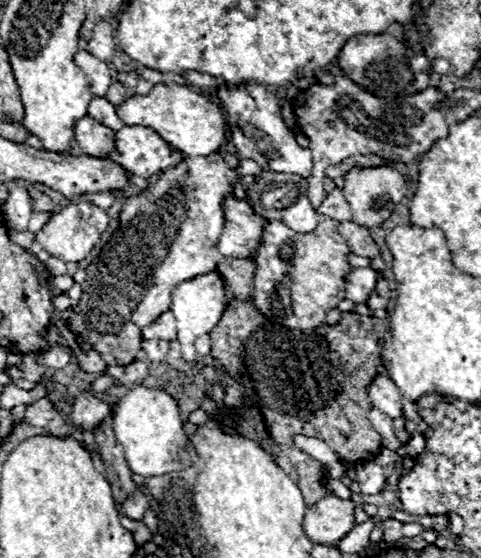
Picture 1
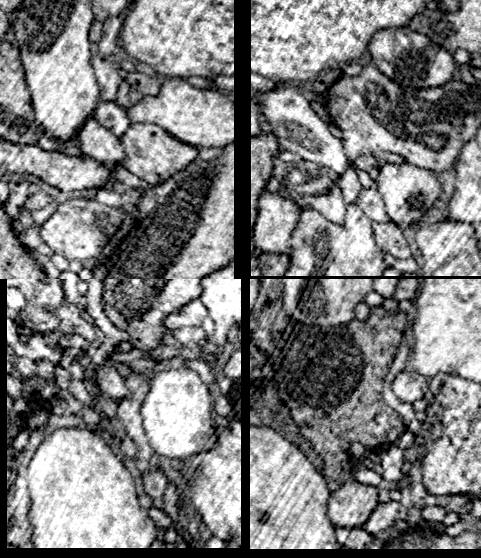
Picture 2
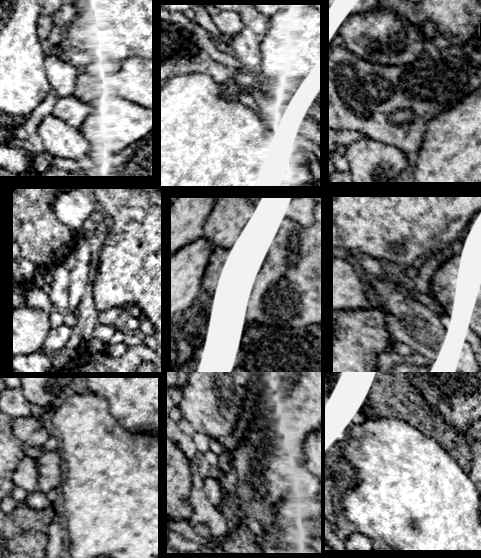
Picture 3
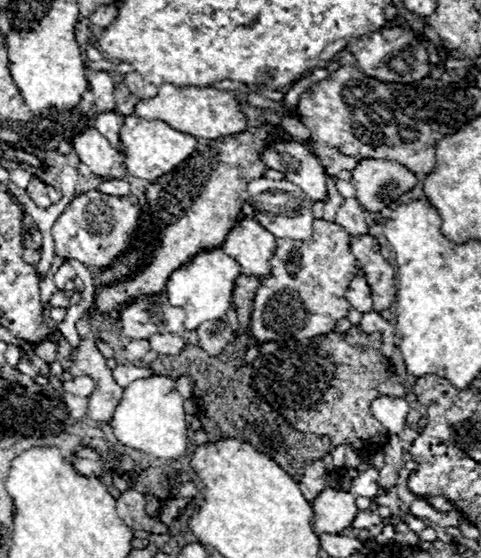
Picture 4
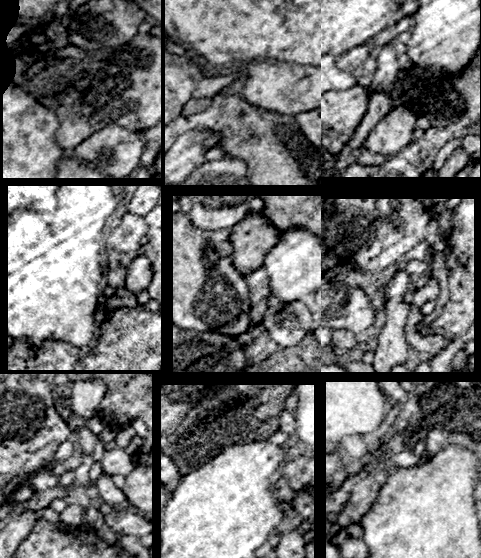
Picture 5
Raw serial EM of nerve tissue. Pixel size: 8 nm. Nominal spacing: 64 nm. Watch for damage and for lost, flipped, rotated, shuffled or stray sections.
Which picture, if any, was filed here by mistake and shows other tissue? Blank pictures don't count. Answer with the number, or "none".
none

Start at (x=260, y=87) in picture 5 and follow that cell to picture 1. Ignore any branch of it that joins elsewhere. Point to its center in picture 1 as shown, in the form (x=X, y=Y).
(x=187, y=122)

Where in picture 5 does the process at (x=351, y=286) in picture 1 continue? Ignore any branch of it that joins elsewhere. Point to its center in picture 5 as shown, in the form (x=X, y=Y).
(x=139, y=274)

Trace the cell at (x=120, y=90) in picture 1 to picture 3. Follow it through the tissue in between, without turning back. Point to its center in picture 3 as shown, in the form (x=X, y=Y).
(x=88, y=88)

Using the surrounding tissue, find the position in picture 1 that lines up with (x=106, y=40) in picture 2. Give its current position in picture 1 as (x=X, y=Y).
(x=98, y=41)

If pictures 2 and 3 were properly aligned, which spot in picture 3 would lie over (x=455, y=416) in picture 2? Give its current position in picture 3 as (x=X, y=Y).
(x=125, y=228)

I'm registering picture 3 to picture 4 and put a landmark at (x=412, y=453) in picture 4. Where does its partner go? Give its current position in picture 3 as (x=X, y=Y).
(x=102, y=257)

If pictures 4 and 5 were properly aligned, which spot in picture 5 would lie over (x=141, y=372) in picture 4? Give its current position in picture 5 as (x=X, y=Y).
(x=342, y=364)

